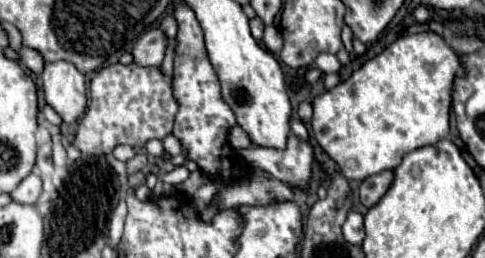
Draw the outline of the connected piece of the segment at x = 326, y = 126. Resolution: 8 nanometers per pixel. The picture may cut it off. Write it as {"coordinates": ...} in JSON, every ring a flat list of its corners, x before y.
{"coordinates":[[419,32,419,34,405,34,401,38,397,38,391,46,387,46,381,54,377,54,373,60,365,62,357,72,351,74,349,80,337,84,331,92,325,92,321,94,319,98,313,100,313,120,311,120,311,128,313,128,313,134,317,138,317,142,321,144,321,148,337,162,337,166,341,168,341,172,349,178,349,180,365,180,373,174,379,174,383,170,395,170,403,156,411,150,417,150,417,148,423,148,423,146,431,146,431,144,437,144,439,140,445,140,449,136,449,110,451,110,451,96,453,96,453,84,455,84,455,78,457,76,465,76,465,66,463,66,463,60,461,56,445,42,445,38,437,32]]}

